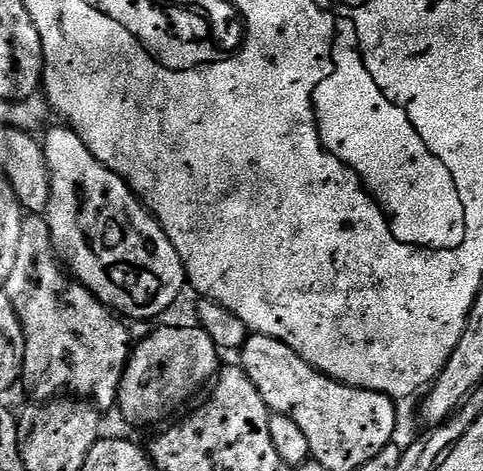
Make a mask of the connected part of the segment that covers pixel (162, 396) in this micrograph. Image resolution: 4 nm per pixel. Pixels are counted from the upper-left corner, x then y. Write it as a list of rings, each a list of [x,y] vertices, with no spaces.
[[[161,326],[156,329],[139,345],[137,342],[133,346],[118,383],[117,412],[122,412],[123,419],[134,425],[150,425],[168,416],[177,405],[184,404],[205,381],[213,382],[220,372],[218,344],[202,328]]]

